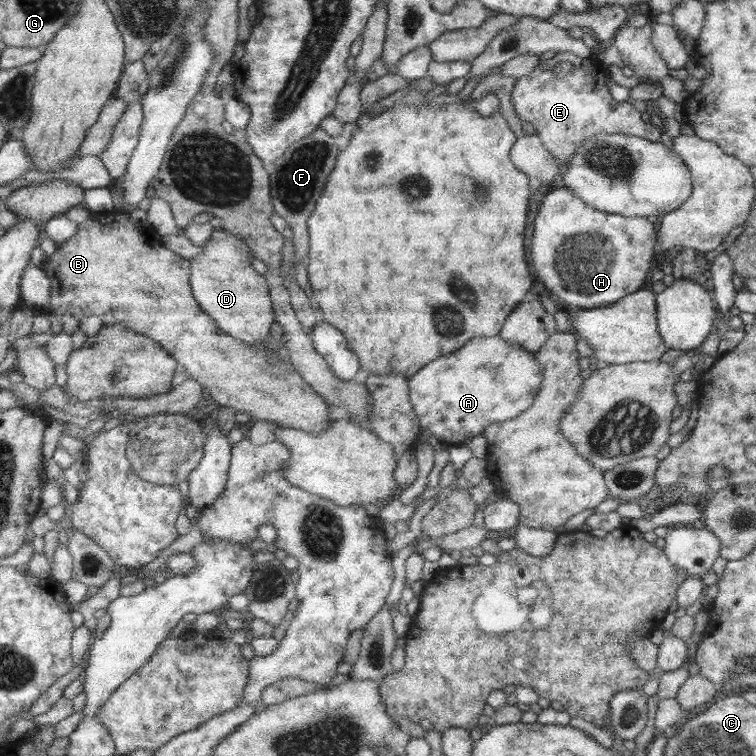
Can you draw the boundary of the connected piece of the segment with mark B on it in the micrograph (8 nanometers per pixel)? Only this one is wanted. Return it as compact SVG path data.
M115 210L105 214L92 212L86 221L77 224L77 232L74 234L74 237L66 240L61 245L57 244L56 251L50 255L50 259L46 259L46 263L44 263L42 269L47 277L50 278L50 280L54 280L56 284L56 289L52 287L52 289L50 289L50 297L48 297L48 300L50 300L48 301L50 310L54 310L54 314L60 319L64 318L64 316L73 316L80 322L83 318L88 318L88 316L98 316L98 318L102 320L103 325L124 324L126 328L130 328L130 330L133 330L138 334L149 336L152 340L158 342L166 352L169 352L177 360L178 364L184 366L187 378L194 379L204 388L208 388L210 394L208 395L207 400L213 401L218 405L232 407L236 409L236 412L238 410L247 412L252 420L268 421L274 423L278 427L295 428L309 433L322 433L322 431L330 425L330 421L334 421L330 418L330 404L326 404L326 400L324 400L320 394L314 392L309 384L304 382L304 379L294 371L293 365L290 364L289 361L272 364L267 358L266 346L260 346L260 344L258 344L258 346L250 346L250 344L244 344L242 340L238 340L238 338L235 339L222 332L222 330L214 324L214 320L210 320L210 316L198 306L198 302L196 302L194 296L192 296L192 290L190 284L188 284L188 282L190 282L190 272L188 272L188 270L190 270L189 260L184 259L182 256L164 246L158 246L156 240L151 242L150 236L148 236L148 232L146 232L146 228L143 228L140 222L132 219L132 226L128 227L121 225L115 221L115 212Z

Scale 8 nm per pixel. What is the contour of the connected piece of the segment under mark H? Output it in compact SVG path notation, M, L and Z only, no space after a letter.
M554 188L545 193L546 198L543 199L540 205L540 212L534 220L534 236L532 236L532 260L534 260L534 268L536 268L536 274L538 278L544 282L544 286L557 297L560 302L564 302L566 306L564 308L567 311L576 311L577 309L593 309L596 307L601 307L602 305L609 305L624 296L636 292L642 283L646 281L646 276L650 272L654 258L654 248L657 246L657 224L652 224L648 221L647 217L635 217L635 216L622 216L616 215L614 213L608 212L598 212L594 208L590 208L590 204L582 202L578 196L570 190L570 188Z

